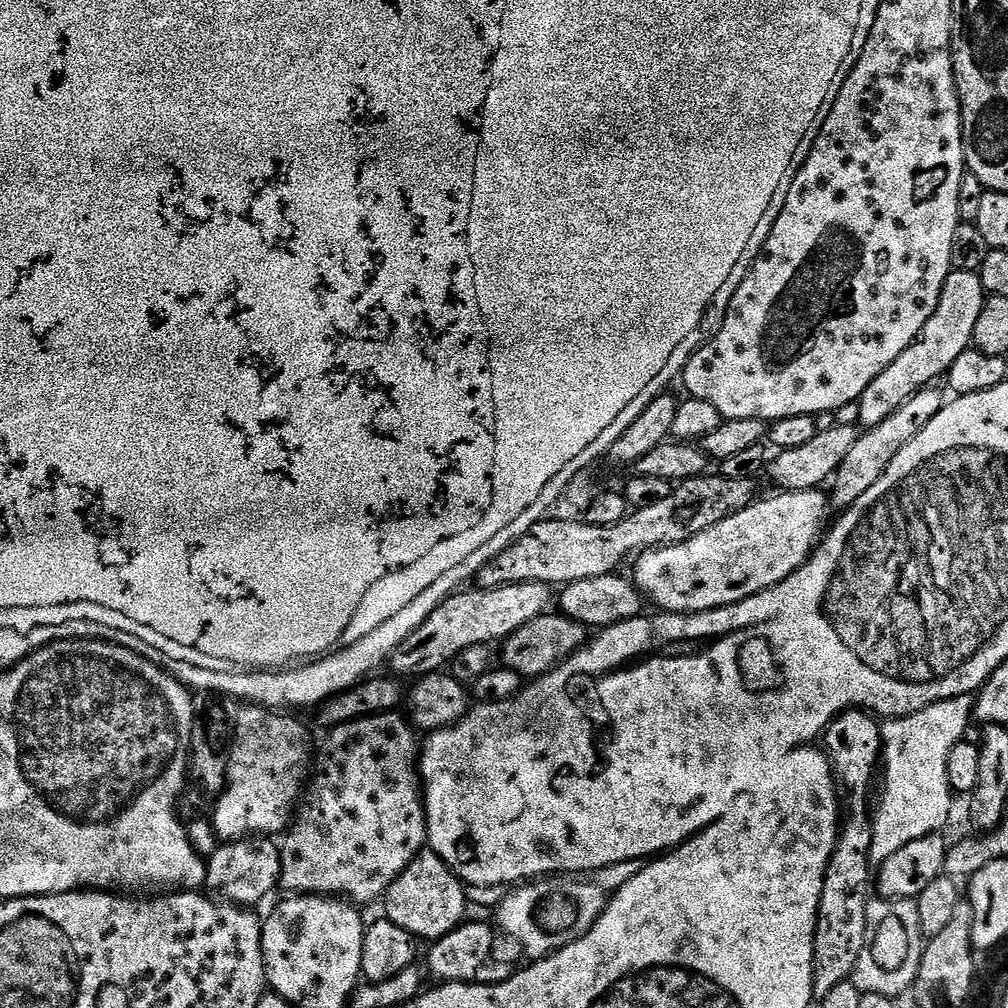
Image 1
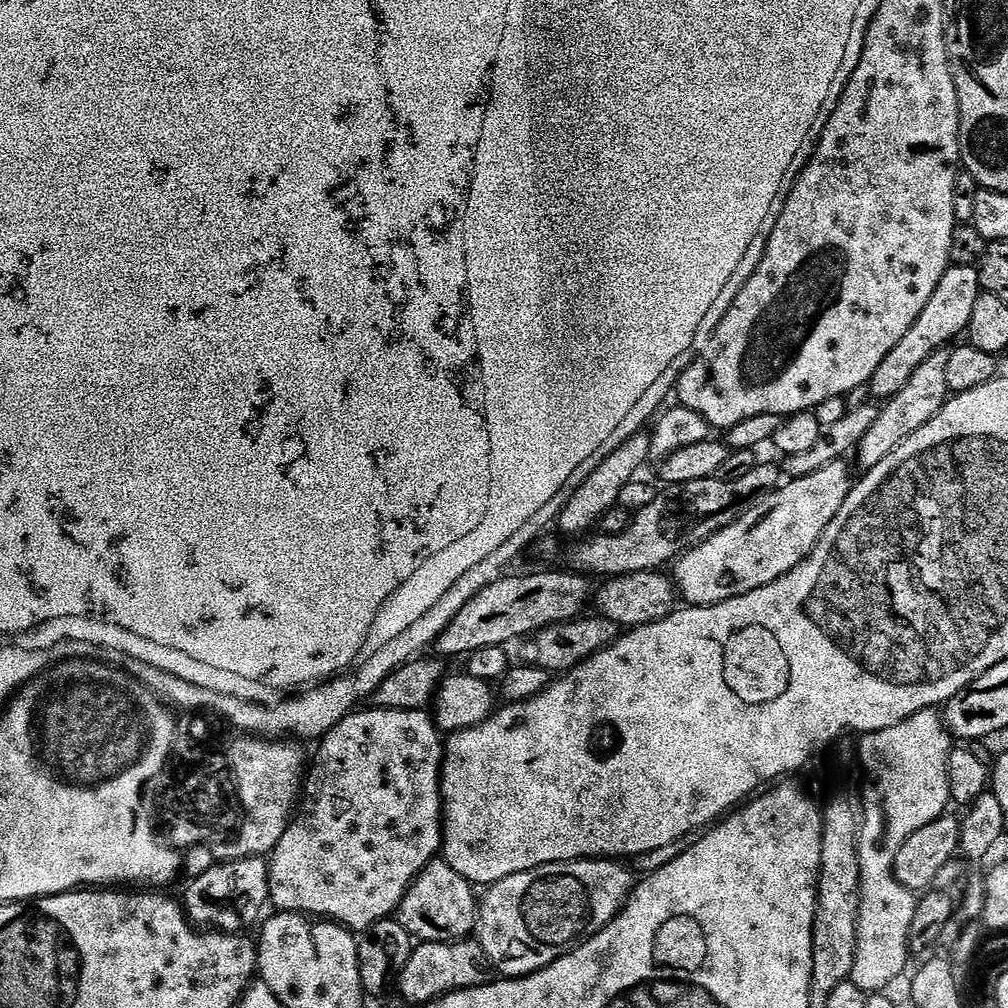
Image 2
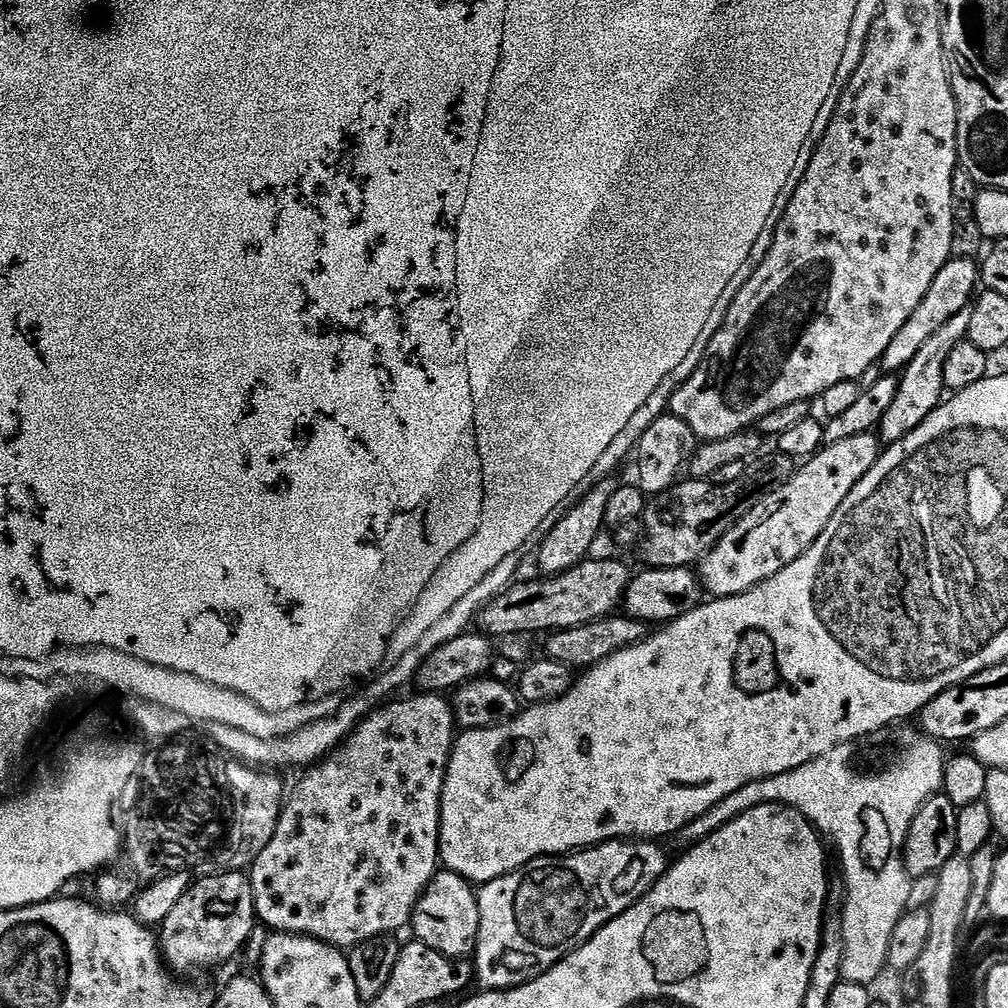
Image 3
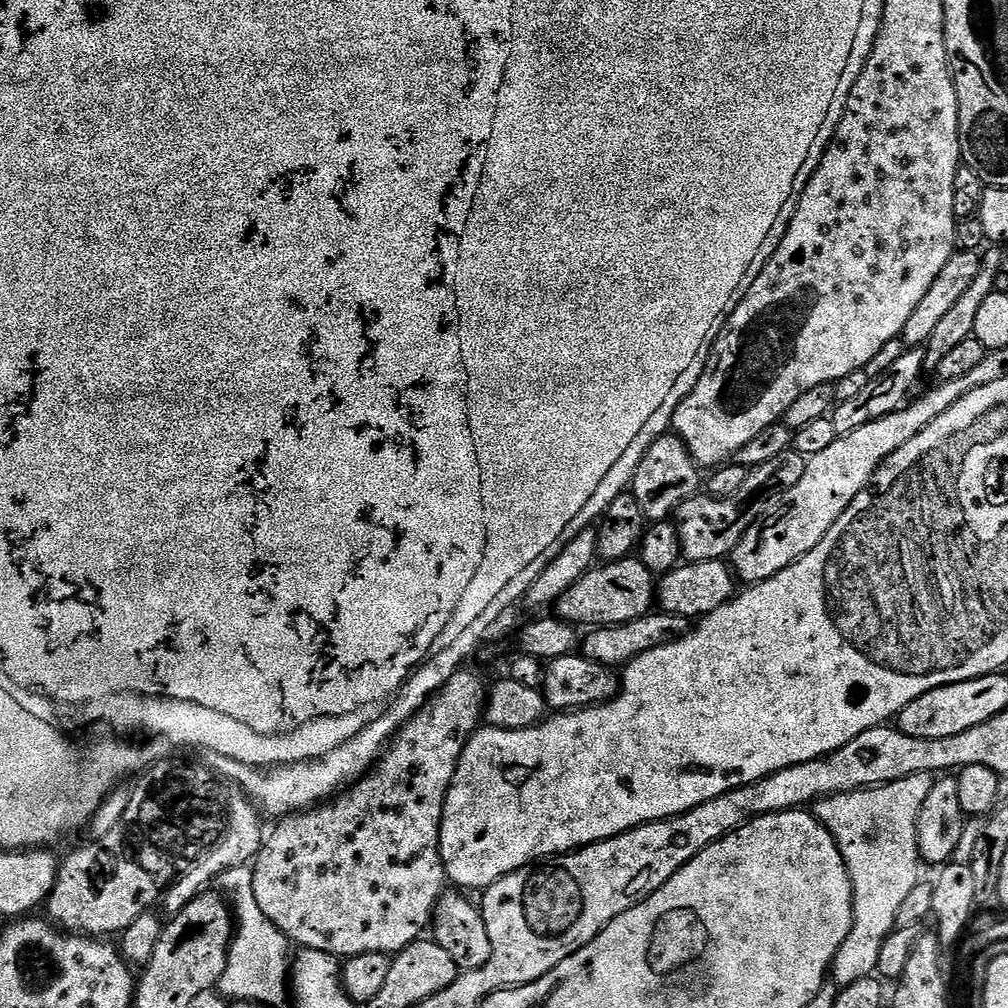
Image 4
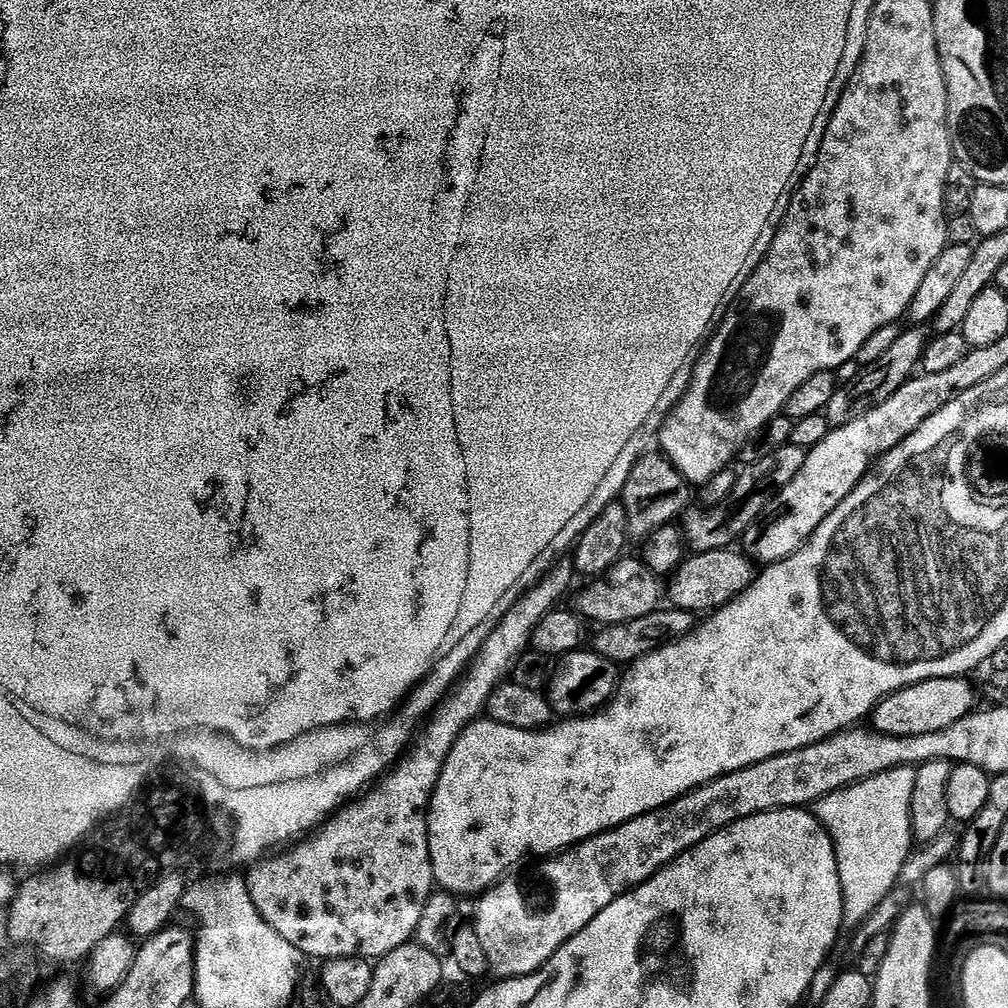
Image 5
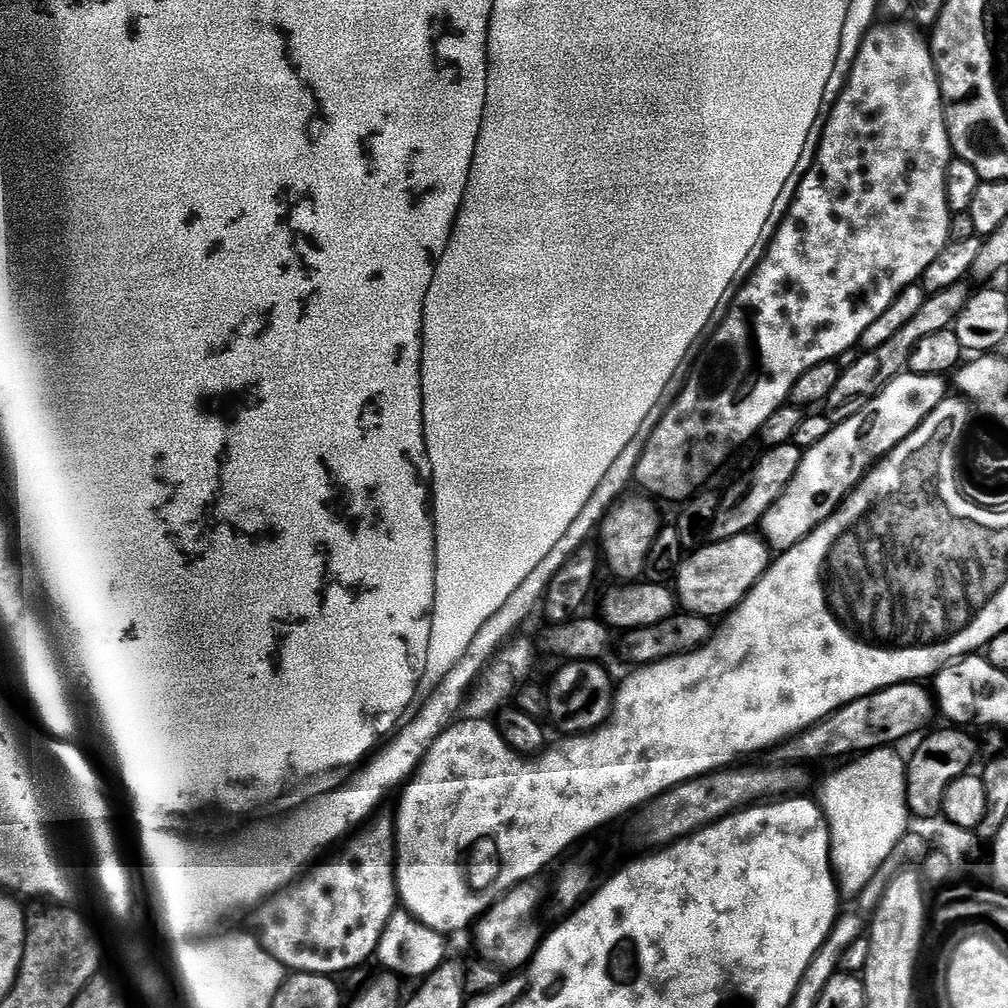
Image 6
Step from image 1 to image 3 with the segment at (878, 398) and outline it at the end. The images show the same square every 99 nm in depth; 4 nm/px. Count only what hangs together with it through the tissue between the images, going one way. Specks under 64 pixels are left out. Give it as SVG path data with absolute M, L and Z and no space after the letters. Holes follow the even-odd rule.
M949 259L942 271L934 278L934 282L930 286L926 298L922 298L918 310L914 310L914 314L910 314L906 326L902 326L902 330L898 330L898 334L894 334L890 346L886 346L884 355L878 361L879 367L884 367L883 371L888 374L903 372L905 366L914 362L914 354L918 354L918 350L922 350L922 346L930 340L930 336L936 330L946 325L952 316L958 315L959 312L965 311L969 307L970 301L977 291L976 284L978 288L978 264L975 259Z

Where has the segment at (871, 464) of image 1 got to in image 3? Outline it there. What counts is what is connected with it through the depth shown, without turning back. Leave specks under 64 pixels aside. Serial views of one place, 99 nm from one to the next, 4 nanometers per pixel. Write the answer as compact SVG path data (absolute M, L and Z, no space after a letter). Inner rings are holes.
M940 336L940 340L929 340L914 354L914 362L910 362L904 367L904 371L899 373L897 393L894 395L894 402L890 403L890 410L882 414L882 422L878 429L878 439L881 445L887 446L898 443L906 434L918 430L930 414L939 408L946 396L944 386L944 367L946 358L950 358L950 350L958 346L956 340L948 340L948 336Z

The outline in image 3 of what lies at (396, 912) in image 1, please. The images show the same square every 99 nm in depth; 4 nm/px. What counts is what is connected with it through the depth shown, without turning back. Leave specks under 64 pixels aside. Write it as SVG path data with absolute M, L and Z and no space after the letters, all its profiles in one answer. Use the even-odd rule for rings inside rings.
M447 870L437 871L436 877L426 886L422 898L412 912L410 932L416 935L413 937L419 943L438 950L449 959L462 960L473 955L480 933L480 902L477 889L465 876Z

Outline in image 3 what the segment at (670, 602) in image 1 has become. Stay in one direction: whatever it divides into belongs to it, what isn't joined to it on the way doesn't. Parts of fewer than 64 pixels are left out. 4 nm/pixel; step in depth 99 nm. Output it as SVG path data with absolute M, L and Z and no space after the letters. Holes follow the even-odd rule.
M865 434L829 443L815 456L803 461L797 467L800 469L796 473L793 471L779 488L765 494L700 561L698 575L703 591L712 598L737 596L778 574L786 566L790 566L790 562L798 559L819 538L822 530L826 530L826 526L832 521L842 502L846 502L846 498L855 490L861 478L876 465L881 451L882 445L879 439L875 435Z

